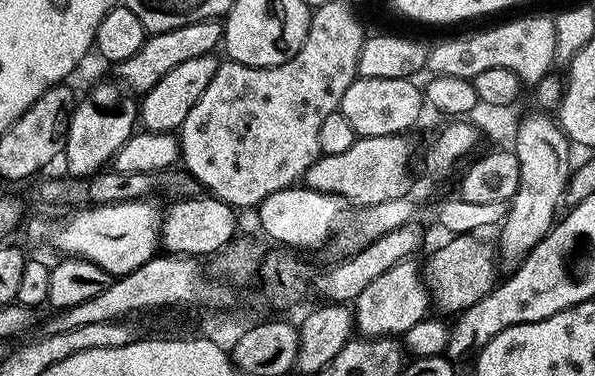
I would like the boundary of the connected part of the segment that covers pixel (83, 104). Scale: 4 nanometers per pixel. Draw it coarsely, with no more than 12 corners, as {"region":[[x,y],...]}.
{"region":[[112,80],[78,97],[66,171],[110,165],[136,131],[136,97]]}

